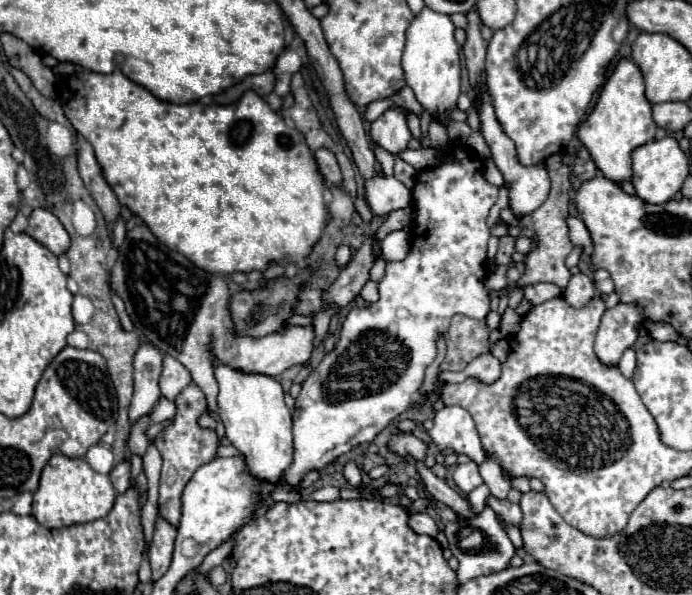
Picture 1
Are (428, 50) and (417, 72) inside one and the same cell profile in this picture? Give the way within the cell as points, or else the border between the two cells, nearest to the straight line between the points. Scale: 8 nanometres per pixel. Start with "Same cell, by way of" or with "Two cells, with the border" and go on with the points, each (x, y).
Same cell, by way of (419, 60)

